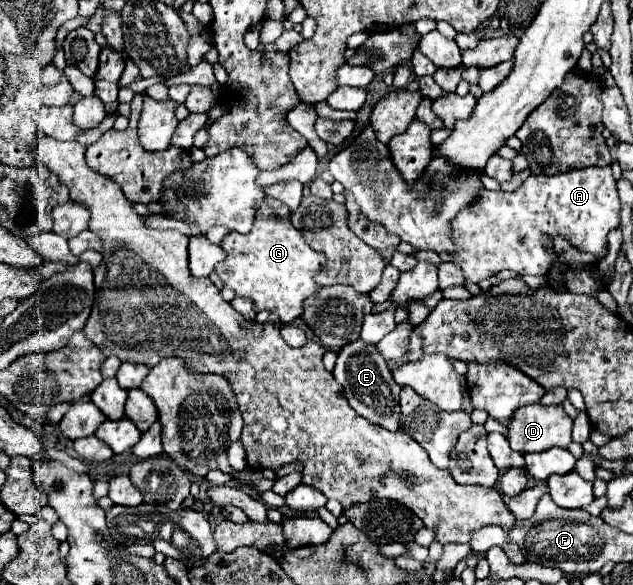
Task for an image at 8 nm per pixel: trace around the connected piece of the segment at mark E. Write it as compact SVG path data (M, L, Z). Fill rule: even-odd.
M363 340L357 342L349 342L349 346L343 346L337 354L337 362L335 362L335 370L333 370L335 380L343 386L345 390L345 398L349 402L349 406L363 418L367 418L369 422L387 428L387 430L399 430L399 394L401 394L401 386L393 380L391 370L387 366L387 362L381 358L381 354L377 354L377 346L375 344L367 344Z

